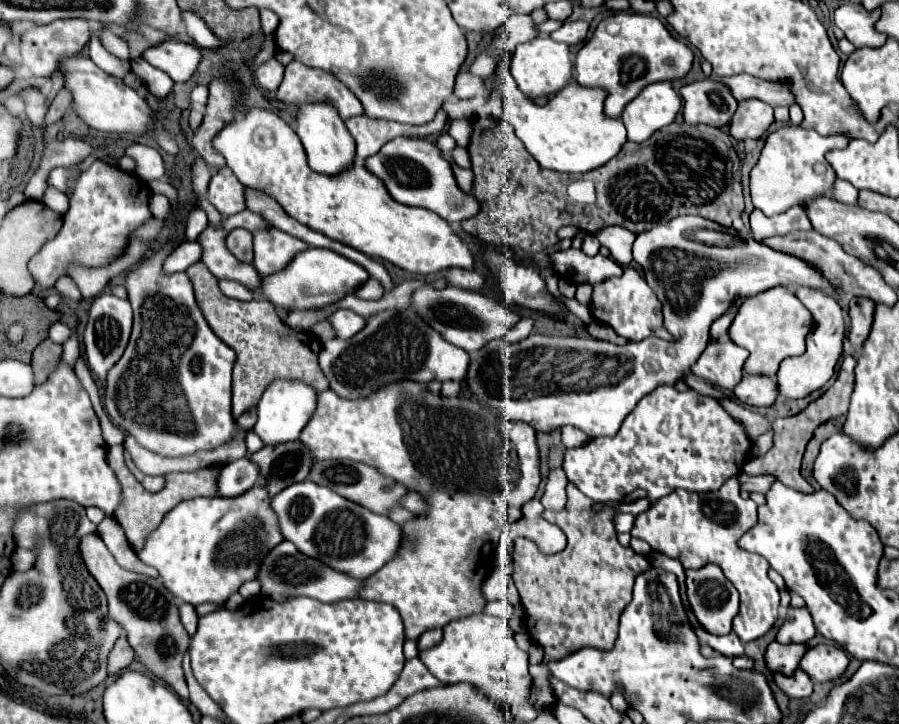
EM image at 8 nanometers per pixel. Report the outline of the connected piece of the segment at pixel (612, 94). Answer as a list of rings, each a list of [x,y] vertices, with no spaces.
[[[616,12],[604,18],[592,38],[580,48],[574,64],[574,78],[582,86],[602,86],[608,90],[606,114],[616,118],[644,86],[664,80],[678,80],[692,68],[694,54],[684,40],[674,38],[666,26],[650,14]]]

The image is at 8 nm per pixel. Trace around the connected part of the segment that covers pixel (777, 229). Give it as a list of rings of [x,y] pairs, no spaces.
[[[798,204],[776,216],[766,216],[764,212],[754,210],[750,214],[750,228],[756,240],[764,240],[768,236],[784,236],[794,230],[812,230],[812,224],[806,216],[806,206]]]

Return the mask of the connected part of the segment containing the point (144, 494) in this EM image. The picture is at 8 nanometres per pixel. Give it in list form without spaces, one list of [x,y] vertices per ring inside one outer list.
[[[122,444],[110,446],[108,454],[106,454],[106,460],[108,460],[110,468],[116,472],[116,476],[120,478],[120,484],[122,484],[124,502],[114,512],[114,516],[122,524],[122,528],[126,530],[126,536],[128,536],[130,544],[140,544],[140,548],[142,548],[144,546],[144,538],[148,538],[148,534],[152,530],[156,530],[156,526],[160,526],[164,514],[168,514],[168,510],[172,510],[182,500],[190,500],[190,498],[196,498],[196,496],[216,496],[216,474],[222,470],[222,466],[218,466],[218,468],[204,468],[204,470],[196,470],[196,472],[174,472],[174,474],[168,474],[166,476],[166,486],[160,492],[152,494],[128,470],[128,466],[124,464],[122,450],[124,450]]]

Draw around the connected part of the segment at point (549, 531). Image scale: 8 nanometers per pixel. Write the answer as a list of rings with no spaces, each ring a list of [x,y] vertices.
[[[532,499],[522,506],[522,518],[516,522],[508,522],[506,534],[510,538],[528,538],[538,544],[544,554],[560,552],[566,546],[566,536],[556,524],[548,524],[542,518],[544,506],[540,500]]]

